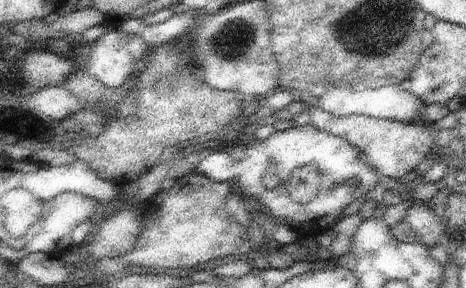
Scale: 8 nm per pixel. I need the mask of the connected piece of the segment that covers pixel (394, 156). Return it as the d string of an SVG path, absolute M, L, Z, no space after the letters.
M310 106L311 124L314 124L321 132L329 132L335 136L345 138L355 148L368 156L369 163L378 175L389 176L395 180L403 181L407 172L416 169L425 159L427 154L435 150L435 131L417 122L401 122L393 119L382 119L369 115L335 116L323 108Z

